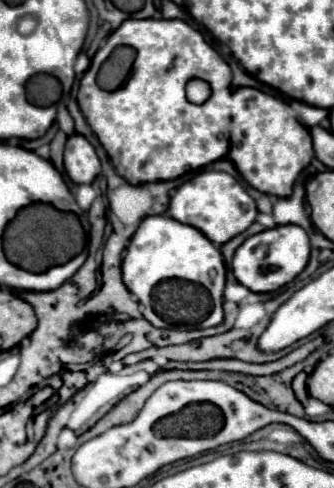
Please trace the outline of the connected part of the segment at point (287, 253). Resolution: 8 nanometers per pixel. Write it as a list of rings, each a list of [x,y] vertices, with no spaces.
[[[281,225],[249,237],[233,257],[235,279],[255,293],[277,292],[291,283],[309,261],[309,237],[299,225]]]

